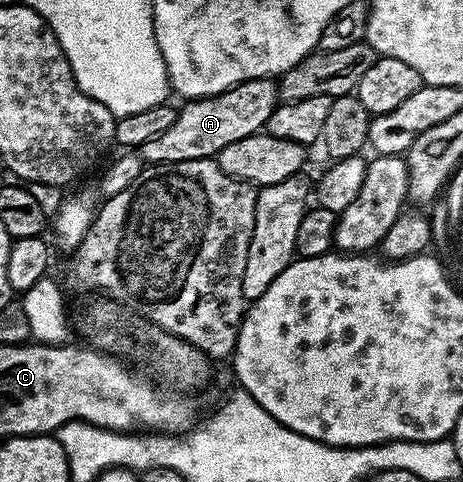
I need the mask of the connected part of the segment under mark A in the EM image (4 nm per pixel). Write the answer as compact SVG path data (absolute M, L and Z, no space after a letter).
M268 76L236 84L219 96L206 96L203 100L183 103L184 106L181 105L178 108L176 122L172 122L172 126L168 126L168 130L164 130L164 134L156 134L156 138L152 138L152 142L142 144L141 159L150 166L173 166L176 162L217 157L218 152L224 150L224 146L228 146L232 142L240 142L240 138L248 138L253 132L263 131L272 110L278 107L279 103L277 83Z

